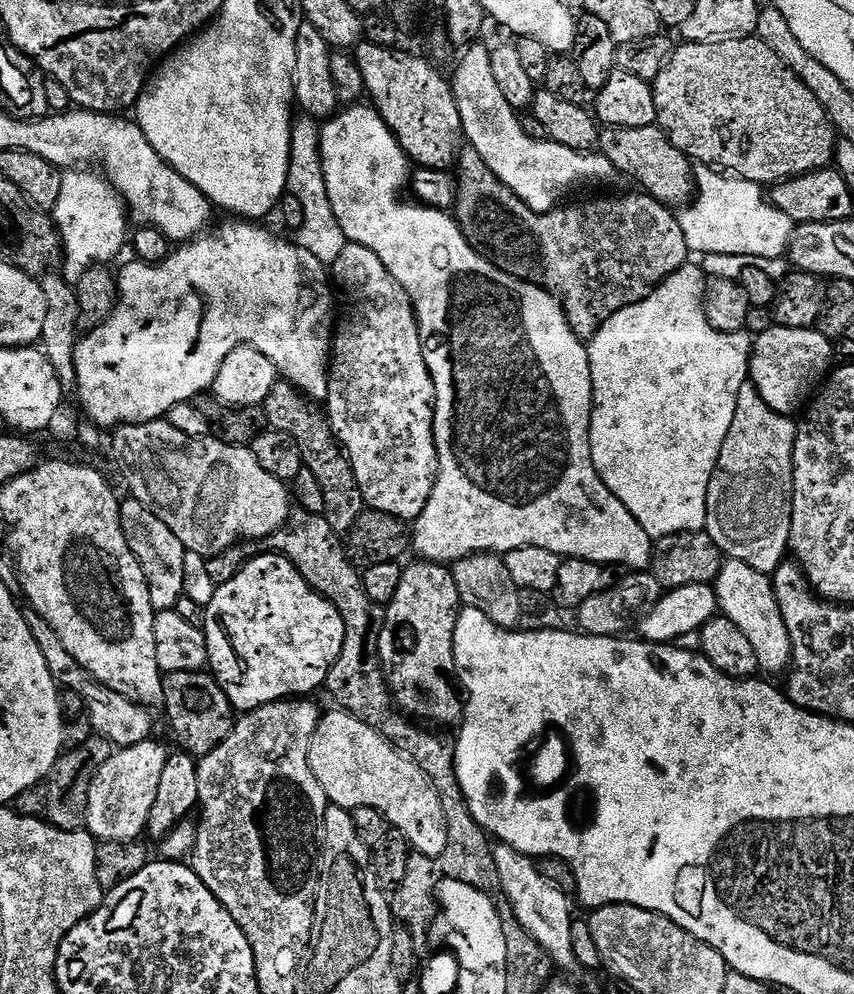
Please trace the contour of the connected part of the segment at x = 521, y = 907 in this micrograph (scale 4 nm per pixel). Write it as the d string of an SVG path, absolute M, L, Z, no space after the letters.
M501 843L493 847L492 854L494 866L497 867L499 891L504 891L504 896L508 899L507 907L516 916L517 922L523 926L526 934L530 934L530 938L534 938L534 942L538 942L538 946L542 946L542 950L559 971L561 968L564 972L579 973L580 963L574 958L574 946L570 942L574 916L573 913L568 913L569 897L542 876L533 857L524 856Z

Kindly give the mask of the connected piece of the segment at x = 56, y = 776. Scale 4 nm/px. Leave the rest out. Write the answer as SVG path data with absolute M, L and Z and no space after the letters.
M92 734L85 744L77 748L69 747L57 760L55 766L48 771L39 785L40 809L39 815L56 828L80 830L85 827L88 818L88 799L90 786L98 774L98 770L112 757L114 745L99 734Z

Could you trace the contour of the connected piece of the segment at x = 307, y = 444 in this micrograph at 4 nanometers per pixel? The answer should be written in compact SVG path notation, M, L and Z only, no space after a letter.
M285 380L277 381L262 407L267 416L268 425L273 431L290 434L298 442L305 467L318 478L318 484L322 487L324 501L328 496L332 496L332 492L348 492L348 488L352 488L352 492L360 492L357 479L354 478L353 466L348 458L343 456L327 415L321 409L312 410L313 403L308 401L303 393L297 391Z

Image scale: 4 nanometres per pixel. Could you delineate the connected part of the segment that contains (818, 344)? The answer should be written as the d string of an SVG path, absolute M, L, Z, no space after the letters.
M774 324L753 341L752 355L749 356L749 379L769 408L783 416L792 416L797 413L796 410L803 409L829 373L832 356L834 360L833 343L819 330Z

